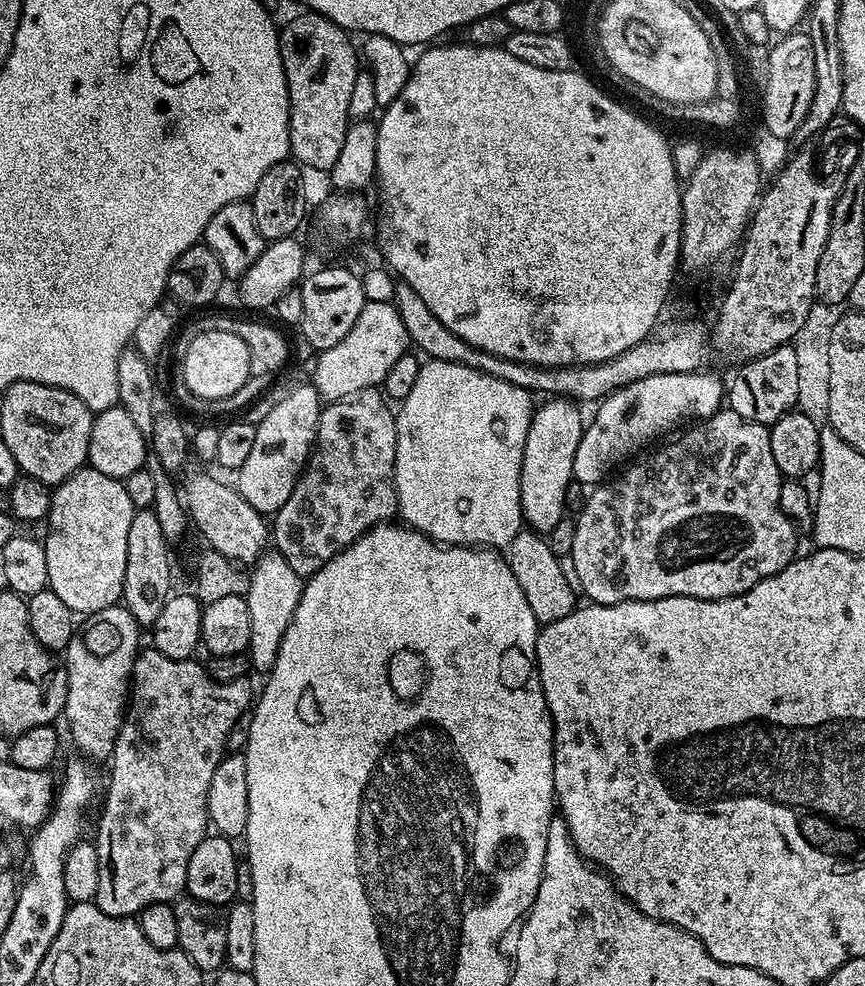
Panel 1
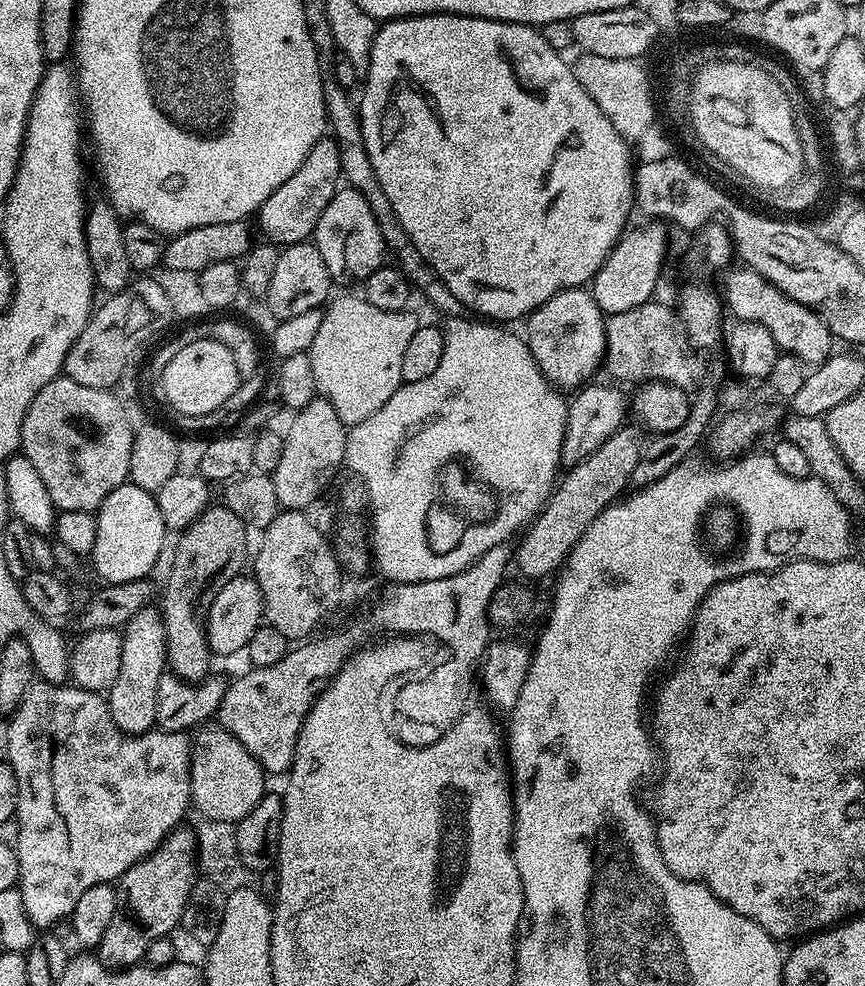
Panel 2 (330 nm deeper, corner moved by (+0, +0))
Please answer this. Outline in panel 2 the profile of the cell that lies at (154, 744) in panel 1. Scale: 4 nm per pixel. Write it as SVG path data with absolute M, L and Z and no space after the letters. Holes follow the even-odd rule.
M184 827L173 828L154 852L120 875L115 885L117 910L98 945L98 958L107 968L123 970L139 965L144 960L150 942L172 934L175 928L177 931L178 925L183 921L184 907L192 893L192 886L198 879L196 834L191 827Z

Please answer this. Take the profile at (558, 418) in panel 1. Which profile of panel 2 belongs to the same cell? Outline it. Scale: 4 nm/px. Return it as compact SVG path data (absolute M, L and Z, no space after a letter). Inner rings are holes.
M587 287L567 288L542 306L538 306L526 318L528 336L526 343L540 373L557 390L579 389L593 379L596 371L601 371L605 363L607 334L606 316L600 311L591 291Z

